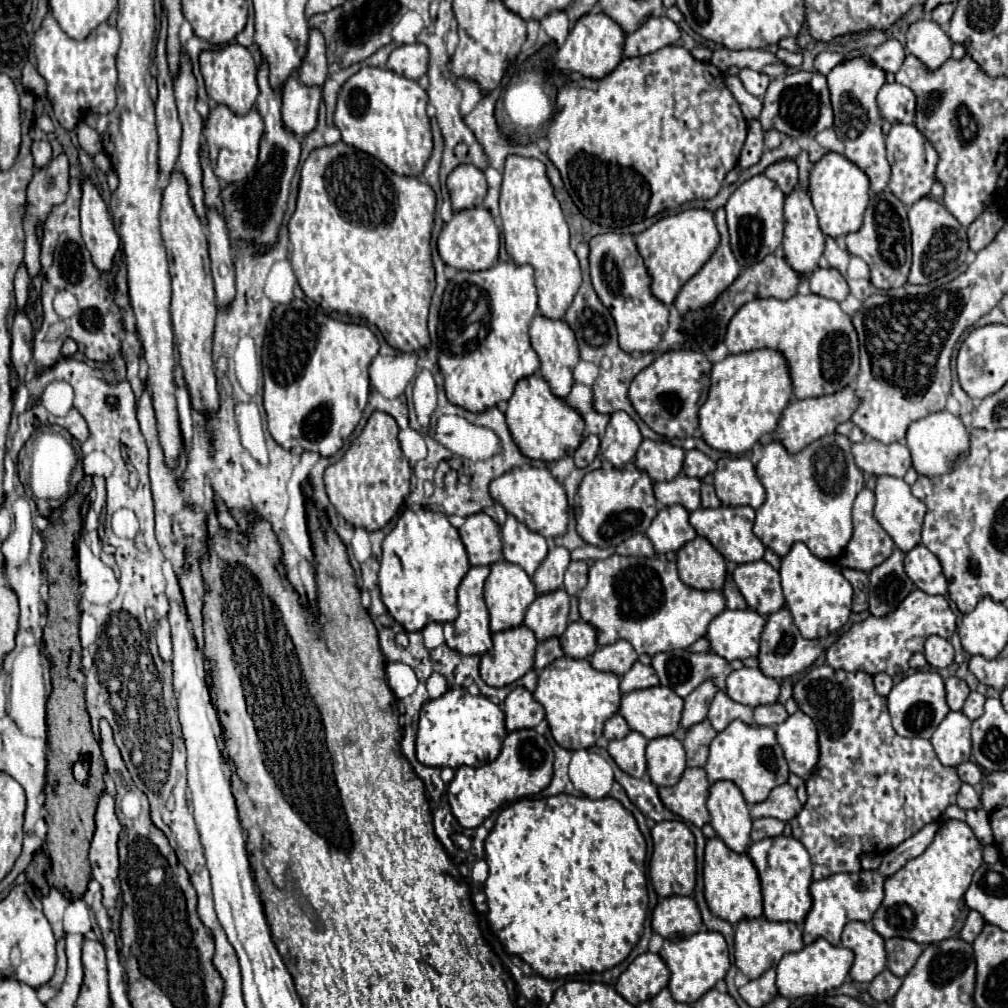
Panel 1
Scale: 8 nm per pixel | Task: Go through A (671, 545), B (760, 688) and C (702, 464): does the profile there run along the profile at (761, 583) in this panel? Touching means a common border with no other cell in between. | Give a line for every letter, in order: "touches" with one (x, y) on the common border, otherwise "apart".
A: apart
B: apart
C: apart

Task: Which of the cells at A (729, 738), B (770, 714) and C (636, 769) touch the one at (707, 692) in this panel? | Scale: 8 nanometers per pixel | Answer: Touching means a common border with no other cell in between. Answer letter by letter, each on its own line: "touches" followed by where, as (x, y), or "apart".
A: apart
B: apart
C: apart

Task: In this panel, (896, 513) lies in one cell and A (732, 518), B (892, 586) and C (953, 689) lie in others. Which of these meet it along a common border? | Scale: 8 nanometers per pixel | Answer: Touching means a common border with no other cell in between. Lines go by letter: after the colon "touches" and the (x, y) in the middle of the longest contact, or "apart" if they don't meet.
A: apart
B: touches (900, 549)
C: apart

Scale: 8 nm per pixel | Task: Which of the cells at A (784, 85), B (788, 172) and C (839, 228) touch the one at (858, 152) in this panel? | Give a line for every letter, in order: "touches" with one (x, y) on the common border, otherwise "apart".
A: touches (830, 99)
B: apart
C: touches (860, 169)

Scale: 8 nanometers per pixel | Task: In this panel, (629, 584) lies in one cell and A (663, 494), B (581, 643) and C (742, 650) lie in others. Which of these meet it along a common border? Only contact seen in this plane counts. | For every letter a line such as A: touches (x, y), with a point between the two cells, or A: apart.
A: apart
B: touches (593, 628)
C: touches (712, 620)

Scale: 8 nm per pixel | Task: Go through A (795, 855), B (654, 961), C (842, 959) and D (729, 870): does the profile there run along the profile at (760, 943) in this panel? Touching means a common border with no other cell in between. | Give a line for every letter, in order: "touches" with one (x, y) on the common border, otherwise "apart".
A: touches (781, 921)
B: apart
C: touches (787, 953)
D: touches (749, 919)

